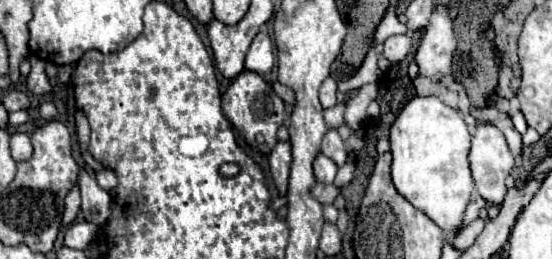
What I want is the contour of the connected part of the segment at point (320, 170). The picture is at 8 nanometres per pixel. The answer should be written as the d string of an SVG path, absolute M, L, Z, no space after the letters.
M318 153L318 157L314 159L314 175L316 175L316 181L322 181L322 183L332 183L334 177L336 177L336 163L330 161L324 153Z

